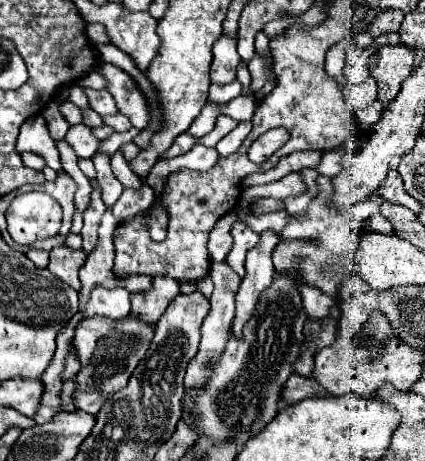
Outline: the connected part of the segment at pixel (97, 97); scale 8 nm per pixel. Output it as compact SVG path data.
M85 89L85 93L91 101L91 109L97 111L99 115L115 115L119 111L115 105L115 99L111 99L111 93L107 93L107 89L103 89L103 91Z

